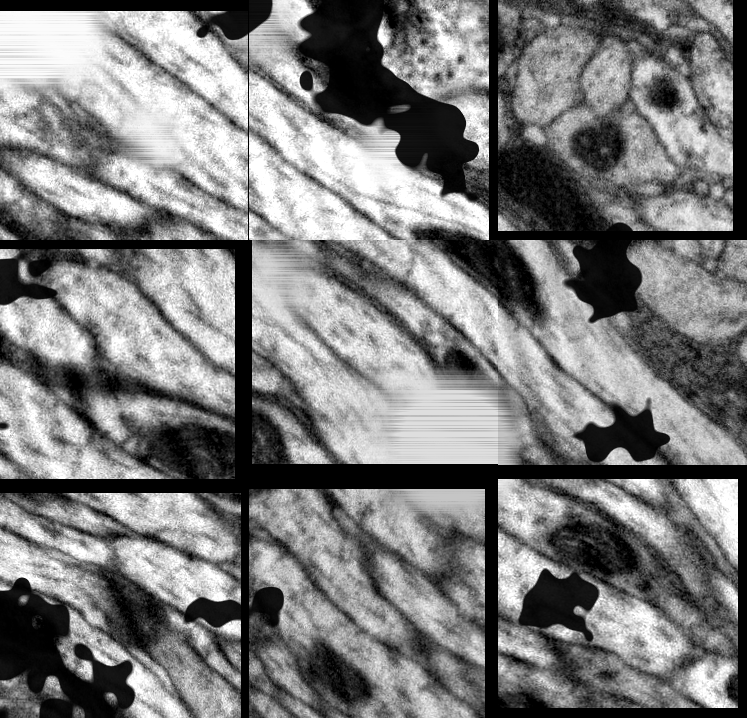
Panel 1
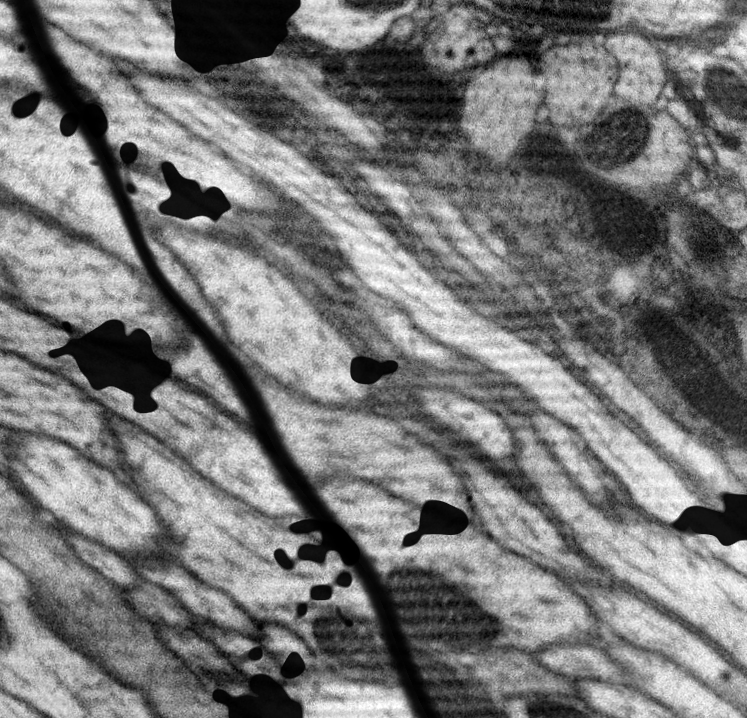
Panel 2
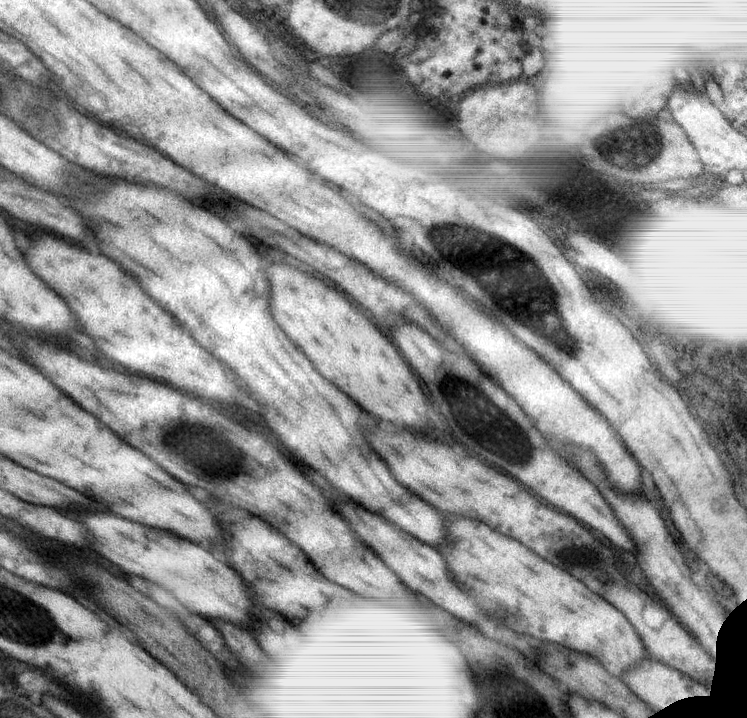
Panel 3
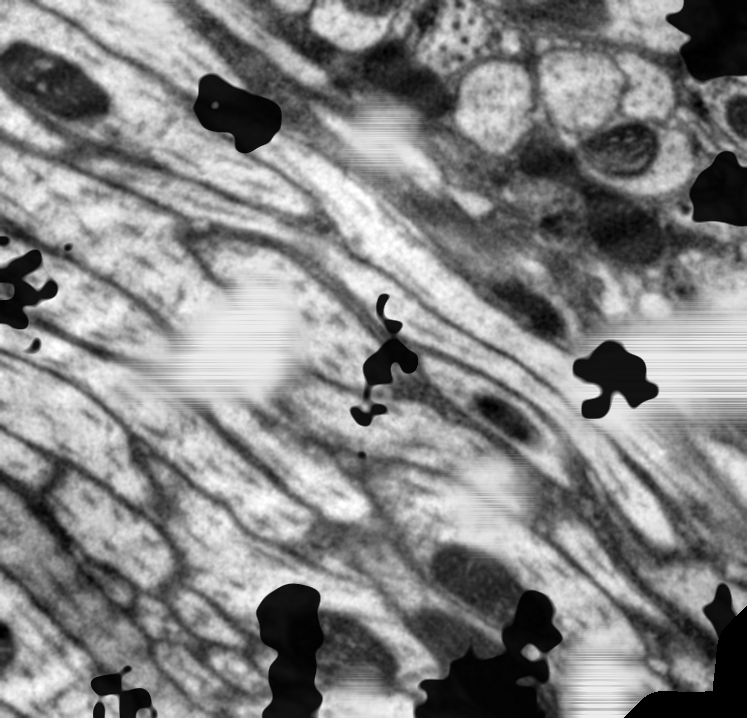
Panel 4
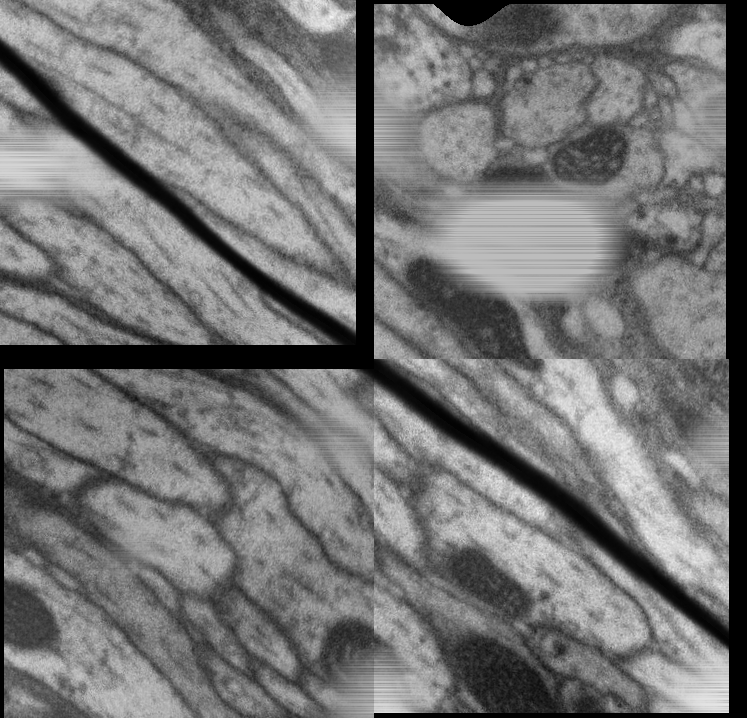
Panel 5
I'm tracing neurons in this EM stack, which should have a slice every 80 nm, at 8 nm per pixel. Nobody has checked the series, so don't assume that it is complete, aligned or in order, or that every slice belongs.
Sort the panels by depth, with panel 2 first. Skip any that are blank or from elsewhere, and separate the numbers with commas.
2, 4, 5, 3, 1

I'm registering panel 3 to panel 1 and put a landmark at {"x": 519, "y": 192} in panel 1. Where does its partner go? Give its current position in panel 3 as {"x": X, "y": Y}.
{"x": 542, "y": 191}

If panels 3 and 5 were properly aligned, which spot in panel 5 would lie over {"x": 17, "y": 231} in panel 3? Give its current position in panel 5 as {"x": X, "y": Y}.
{"x": 15, "y": 204}

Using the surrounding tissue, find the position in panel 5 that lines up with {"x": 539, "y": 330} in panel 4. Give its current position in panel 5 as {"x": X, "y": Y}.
{"x": 491, "y": 350}

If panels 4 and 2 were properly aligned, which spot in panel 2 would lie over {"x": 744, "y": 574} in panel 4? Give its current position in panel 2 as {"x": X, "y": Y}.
{"x": 718, "y": 556}

